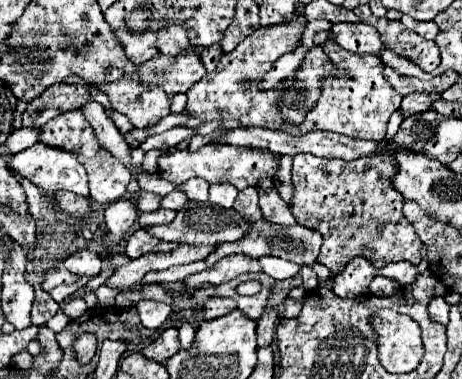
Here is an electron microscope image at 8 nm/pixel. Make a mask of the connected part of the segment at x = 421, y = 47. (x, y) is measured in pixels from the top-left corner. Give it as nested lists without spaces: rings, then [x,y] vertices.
[[[374,17],[374,23],[370,23],[370,25],[382,35],[382,43],[386,49],[394,51],[400,57],[410,59],[426,73],[432,73],[438,67],[440,51],[434,41],[428,41],[428,39],[420,37],[418,33],[406,29],[400,21],[388,21],[388,19]]]

